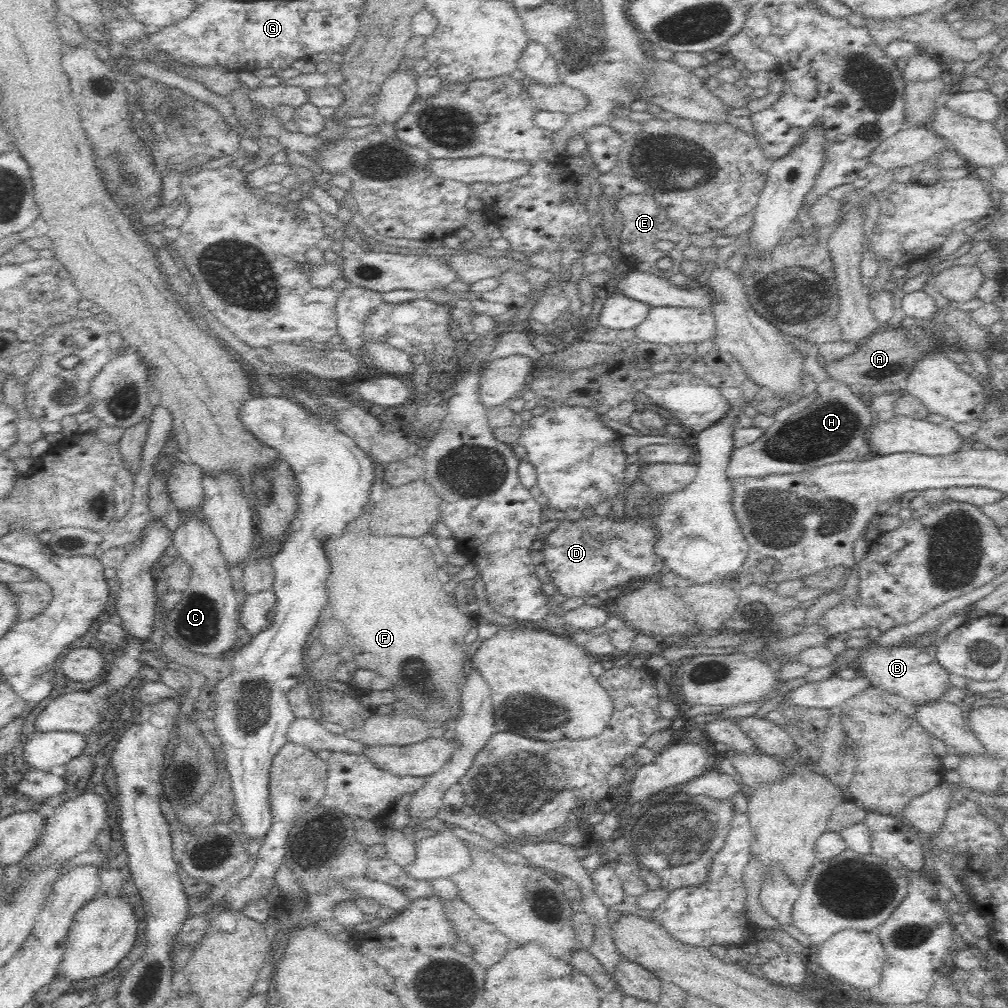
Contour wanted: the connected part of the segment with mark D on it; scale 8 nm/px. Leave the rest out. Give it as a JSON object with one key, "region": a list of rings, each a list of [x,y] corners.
{"region":[[[627,517],[621,521],[612,518],[581,518],[578,522],[562,520],[562,524],[554,530],[544,541],[544,566],[550,571],[551,582],[558,588],[557,596],[566,599],[571,596],[581,596],[587,600],[595,599],[598,592],[607,591],[612,586],[620,586],[623,590],[636,582],[642,576],[654,576],[662,570],[662,561],[654,555],[656,533],[648,518],[638,518],[637,522]]]}

